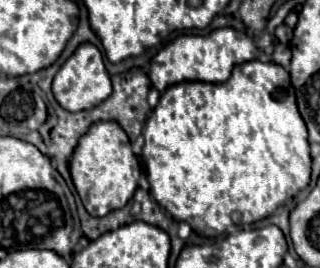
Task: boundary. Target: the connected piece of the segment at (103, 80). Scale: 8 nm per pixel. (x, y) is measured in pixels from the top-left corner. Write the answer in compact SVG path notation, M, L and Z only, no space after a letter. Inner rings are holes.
M81 44L53 78L53 96L69 112L95 108L97 104L101 104L101 100L105 100L111 94L111 90L113 88L103 64L103 56L93 44Z

